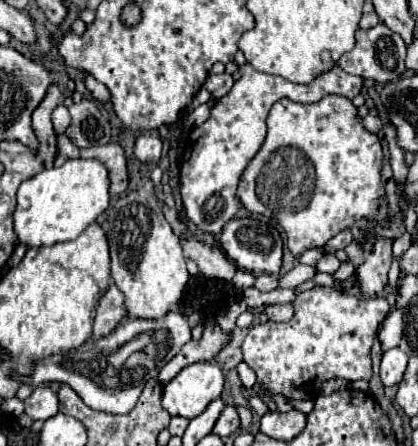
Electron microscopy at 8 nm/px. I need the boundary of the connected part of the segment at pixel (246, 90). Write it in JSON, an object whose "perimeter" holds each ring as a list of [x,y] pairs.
{"perimeter":[[[244,64],[240,68],[240,74],[242,78],[236,80],[236,84],[232,86],[232,90],[214,102],[212,106],[212,112],[210,112],[210,118],[192,130],[192,150],[190,150],[190,156],[188,160],[182,164],[180,168],[180,180],[178,180],[178,192],[180,192],[180,198],[182,198],[182,204],[184,204],[184,216],[180,216],[178,210],[174,208],[162,208],[168,224],[172,226],[174,234],[178,238],[190,238],[192,236],[192,228],[190,224],[194,224],[198,230],[202,232],[210,232],[210,234],[218,234],[222,232],[222,228],[234,218],[234,214],[238,212],[238,208],[242,206],[240,200],[236,198],[236,186],[238,186],[238,180],[240,180],[240,174],[244,172],[246,164],[254,158],[254,154],[260,150],[262,142],[264,142],[264,134],[266,134],[266,118],[268,118],[268,110],[280,100],[280,98],[290,98],[294,102],[300,102],[300,104],[314,104],[314,102],[320,102],[320,98],[324,98],[326,94],[338,94],[338,96],[346,96],[346,98],[354,98],[360,94],[360,88],[362,88],[362,78],[360,76],[352,76],[348,72],[344,72],[340,66],[334,66],[332,70],[316,76],[310,84],[292,84],[288,80],[284,80],[282,76],[272,76],[272,74],[266,74],[266,72],[260,72],[260,70],[254,70],[250,64]]]}

